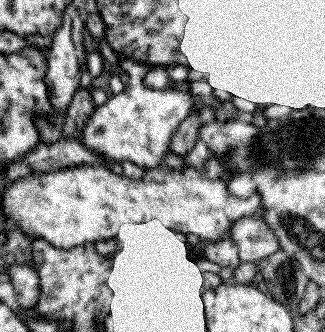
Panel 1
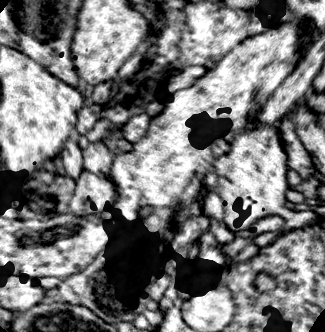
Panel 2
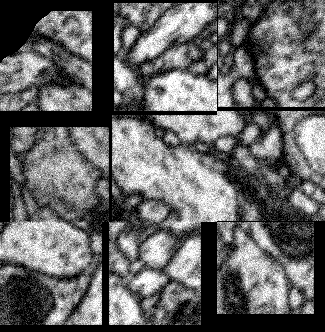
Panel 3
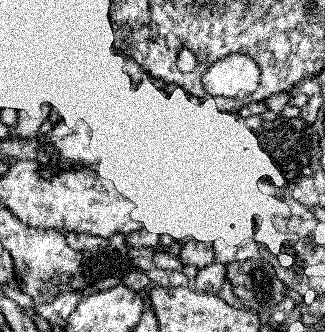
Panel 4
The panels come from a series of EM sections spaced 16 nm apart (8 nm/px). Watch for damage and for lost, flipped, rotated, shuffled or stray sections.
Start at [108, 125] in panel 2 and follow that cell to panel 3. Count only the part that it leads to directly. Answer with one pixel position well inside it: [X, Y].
[126, 238]

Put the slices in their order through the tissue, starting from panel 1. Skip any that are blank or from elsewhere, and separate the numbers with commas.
1, 2, 3, 4

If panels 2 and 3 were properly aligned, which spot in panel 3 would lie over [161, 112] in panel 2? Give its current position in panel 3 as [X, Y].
[139, 192]

